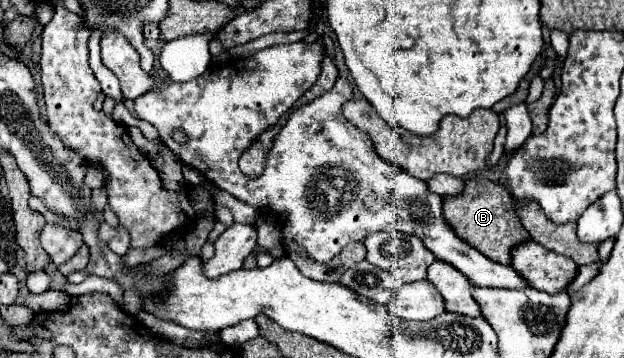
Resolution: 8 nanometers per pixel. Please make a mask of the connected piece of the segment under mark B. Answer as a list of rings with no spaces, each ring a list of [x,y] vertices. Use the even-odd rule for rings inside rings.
[[[484,176],[468,178],[464,194],[444,198],[444,216],[464,242],[500,264],[510,264],[512,248],[530,240],[530,234],[522,228],[520,220],[516,220],[512,196],[508,194],[508,190],[486,180]]]

